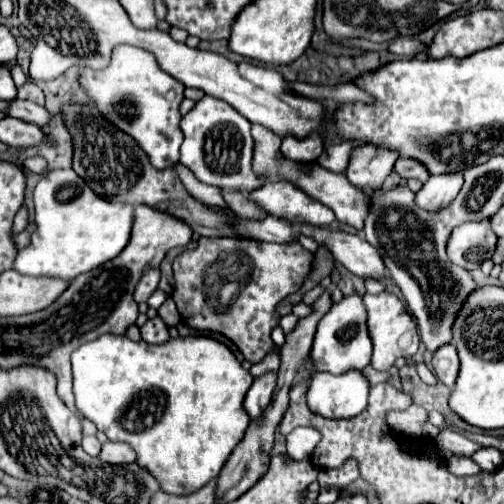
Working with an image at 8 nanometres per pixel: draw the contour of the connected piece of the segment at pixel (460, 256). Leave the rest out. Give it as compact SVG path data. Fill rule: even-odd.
M490 219L468 221L456 227L448 241L448 257L452 263L472 271L480 269L482 261L490 259L496 251L496 233L492 233Z

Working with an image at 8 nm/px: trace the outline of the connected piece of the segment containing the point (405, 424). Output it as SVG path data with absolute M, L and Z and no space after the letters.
M410 405L404 411L390 411L386 421L392 425L392 429L396 429L396 433L402 431L402 435L406 437L420 437L422 433L422 423L428 419L428 413L418 407L418 405Z

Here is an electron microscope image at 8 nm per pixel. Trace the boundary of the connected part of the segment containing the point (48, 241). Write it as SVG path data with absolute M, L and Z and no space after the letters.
M54 169L48 171L34 189L34 223L36 231L30 235L30 245L18 251L14 269L32 277L46 275L74 279L80 273L92 271L98 265L114 259L126 247L134 223L134 205L112 205L110 201L96 197L96 193L92 193L92 189L88 189L88 185L72 169Z

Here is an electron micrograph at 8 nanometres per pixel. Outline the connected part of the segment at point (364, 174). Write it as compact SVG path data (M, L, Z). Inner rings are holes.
M368 143L368 145L352 151L352 159L346 169L346 177L357 187L375 192L380 191L384 179L390 175L398 157L400 157L400 153L396 153L392 149L384 149L384 147Z

